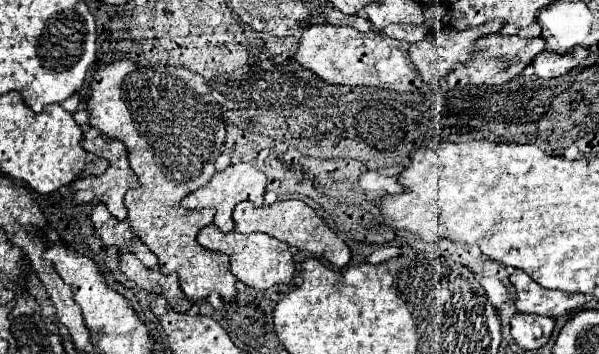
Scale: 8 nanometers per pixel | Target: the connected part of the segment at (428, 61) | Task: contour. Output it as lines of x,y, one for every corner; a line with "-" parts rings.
494,19
488,21
480,27
474,29
466,29
466,31
430,31
422,41
410,45
410,61
416,65
416,69
420,71
424,83
438,83
442,81
456,65
466,63
472,53
474,53
474,41
478,41
480,37
498,33
498,29
502,29
502,19

